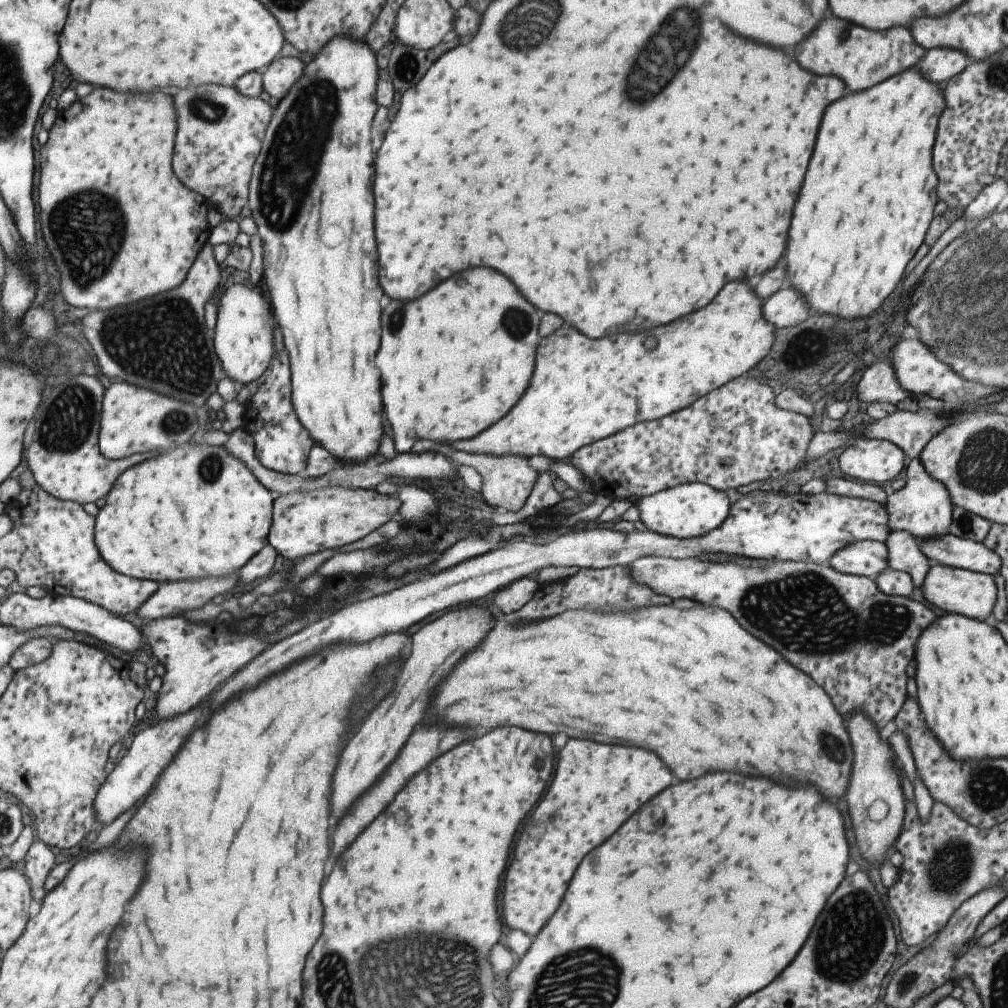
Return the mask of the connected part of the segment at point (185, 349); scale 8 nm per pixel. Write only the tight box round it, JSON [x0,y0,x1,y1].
[81,242,222,409]

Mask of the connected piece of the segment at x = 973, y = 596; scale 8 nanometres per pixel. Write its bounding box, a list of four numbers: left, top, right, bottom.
[921,562,997,620]

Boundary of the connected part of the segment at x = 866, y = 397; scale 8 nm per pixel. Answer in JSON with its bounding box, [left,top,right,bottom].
[853,358,910,405]

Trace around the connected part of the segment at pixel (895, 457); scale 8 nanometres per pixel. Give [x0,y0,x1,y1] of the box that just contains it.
[837,439,905,482]

